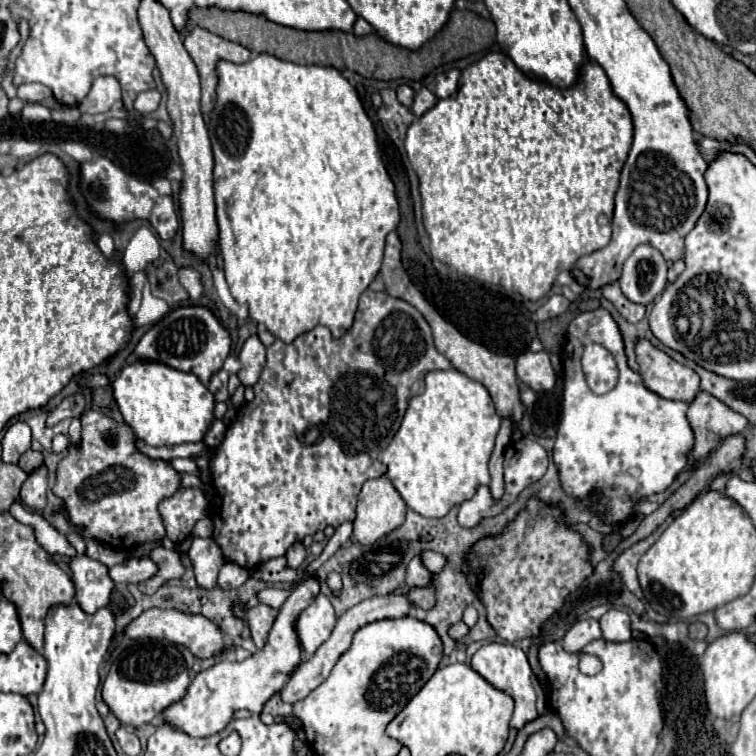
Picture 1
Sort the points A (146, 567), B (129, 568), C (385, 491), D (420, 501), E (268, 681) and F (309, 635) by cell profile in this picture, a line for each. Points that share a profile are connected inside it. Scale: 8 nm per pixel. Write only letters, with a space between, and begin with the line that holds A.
A B
C
D
E
F

